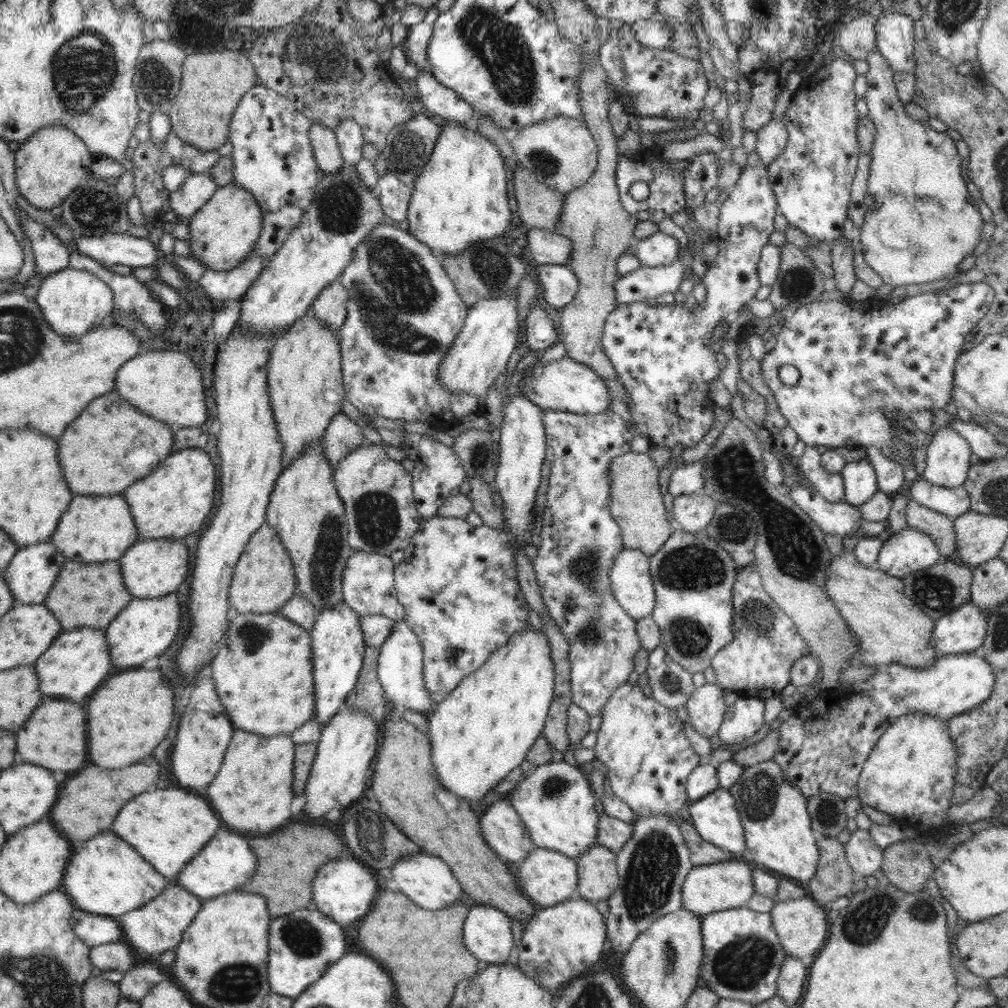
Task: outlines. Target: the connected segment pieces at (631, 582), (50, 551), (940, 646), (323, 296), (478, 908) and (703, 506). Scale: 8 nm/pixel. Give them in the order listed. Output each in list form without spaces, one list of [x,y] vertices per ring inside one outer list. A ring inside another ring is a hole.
[[[624,549],[610,572],[610,588],[623,610],[634,619],[651,617],[656,600],[649,558],[640,550]]]
[[[51,540],[20,548],[14,553],[10,564],[5,568],[3,577],[17,604],[40,604],[50,592],[58,571],[67,558],[58,552]]]
[[[971,600],[942,616],[934,624],[930,646],[937,654],[953,655],[976,652],[984,642],[988,617]]]
[[[337,280],[319,292],[308,311],[318,320],[323,320],[331,330],[338,331],[347,313],[346,299],[347,290]]]
[[[476,904],[464,921],[463,943],[483,965],[500,965],[513,958],[510,917],[497,908]]]
[[[706,493],[681,495],[672,502],[675,525],[686,532],[700,532],[714,519],[719,504]]]

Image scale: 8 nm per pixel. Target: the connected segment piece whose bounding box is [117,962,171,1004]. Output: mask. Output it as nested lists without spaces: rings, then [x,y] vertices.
[[[140,964],[134,966],[124,974],[124,978],[117,984],[121,997],[126,997],[130,1001],[140,1003],[140,1000],[156,984],[171,977],[169,970],[156,964]]]

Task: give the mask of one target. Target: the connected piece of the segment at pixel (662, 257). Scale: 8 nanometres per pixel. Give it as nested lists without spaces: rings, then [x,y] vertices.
[[[655,232],[632,246],[631,251],[639,258],[641,266],[664,266],[672,264],[678,256],[678,241],[674,237]]]

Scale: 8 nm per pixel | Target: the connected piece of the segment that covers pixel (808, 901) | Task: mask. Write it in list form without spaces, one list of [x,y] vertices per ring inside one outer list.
[[[809,895],[794,900],[775,903],[769,912],[772,924],[788,957],[795,957],[809,967],[829,935],[829,921],[823,907]]]

